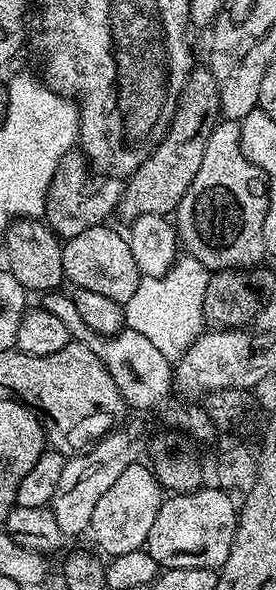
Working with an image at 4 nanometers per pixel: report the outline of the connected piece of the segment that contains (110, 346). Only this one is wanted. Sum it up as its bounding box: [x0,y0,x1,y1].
[38,290,174,410]

